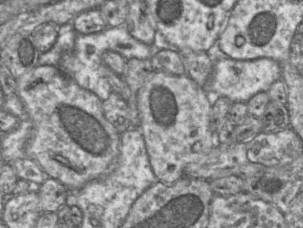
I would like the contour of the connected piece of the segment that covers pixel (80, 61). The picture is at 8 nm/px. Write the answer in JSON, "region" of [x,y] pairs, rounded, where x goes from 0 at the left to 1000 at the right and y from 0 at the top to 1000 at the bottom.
{"region":[[[416,114],[363,118],[307,149],[254,145],[241,237],[208,237],[191,298],[228,342],[244,351],[264,382],[320,417],[347,443],[366,412],[366,377],[347,338],[347,281],[337,241],[350,224],[376,224],[403,241],[416,263],[452,254],[495,263],[521,224],[505,197],[485,197],[436,162]]]}

